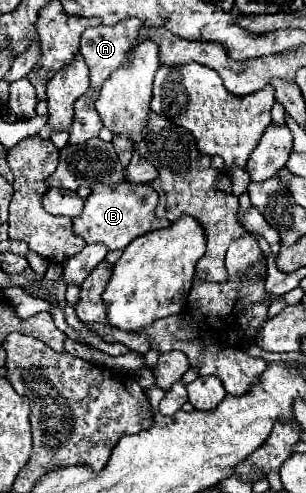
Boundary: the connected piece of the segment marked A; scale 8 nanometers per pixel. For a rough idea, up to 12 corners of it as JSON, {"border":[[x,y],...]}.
{"border":[[139,18],[83,32],[79,54],[101,88],[127,60]]}

